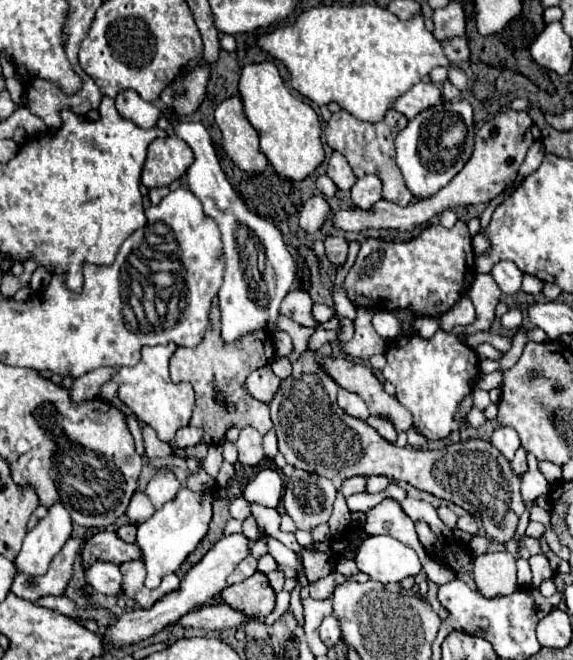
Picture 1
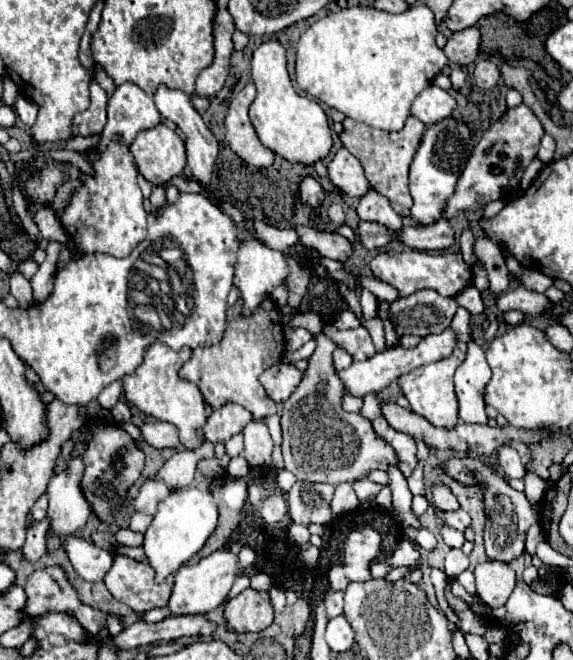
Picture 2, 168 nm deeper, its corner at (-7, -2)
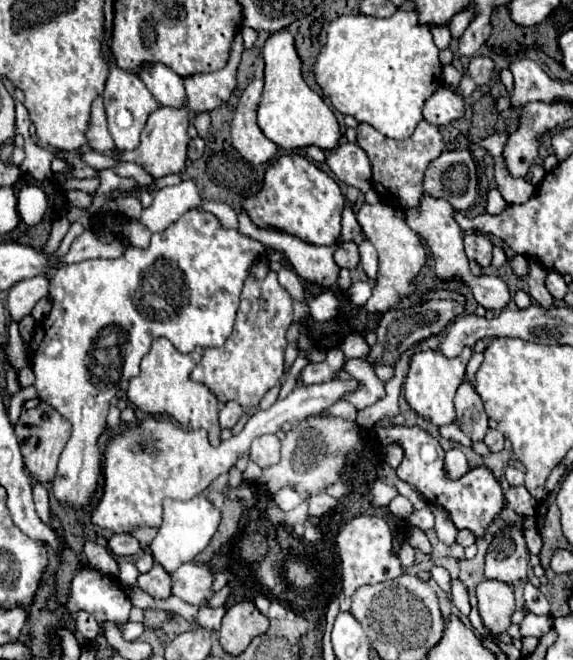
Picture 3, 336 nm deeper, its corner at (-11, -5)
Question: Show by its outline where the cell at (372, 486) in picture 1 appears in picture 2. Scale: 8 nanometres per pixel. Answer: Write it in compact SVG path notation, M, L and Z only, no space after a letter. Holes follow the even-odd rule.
M359 479L359 481L355 483L355 493L357 493L357 497L363 501L363 499L369 499L369 497L377 497L383 487L385 487L385 485L373 483L373 481L369 481L369 479Z

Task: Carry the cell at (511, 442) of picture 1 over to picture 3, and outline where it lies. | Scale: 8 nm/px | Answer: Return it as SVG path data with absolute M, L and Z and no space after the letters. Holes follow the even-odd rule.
M509 466L505 470L505 480L509 482L509 486L523 486L523 480L525 480L525 474L513 466Z

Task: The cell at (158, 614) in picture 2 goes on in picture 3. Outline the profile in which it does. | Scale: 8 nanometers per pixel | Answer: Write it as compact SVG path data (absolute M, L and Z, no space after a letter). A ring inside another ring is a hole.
M201 606L199 614L197 614L197 624L207 628L207 630L219 630L223 614L225 614L225 608L207 608L207 606Z

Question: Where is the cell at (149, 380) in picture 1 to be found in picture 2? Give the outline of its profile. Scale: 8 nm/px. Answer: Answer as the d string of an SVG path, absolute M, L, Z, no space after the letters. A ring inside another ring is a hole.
M155 341L147 349L143 365L139 365L133 375L125 375L121 381L123 381L125 397L133 407L137 407L145 415L151 415L159 421L173 423L179 429L181 445L187 449L197 449L201 445L199 429L201 429L203 421L207 419L207 411L205 411L205 401L203 401L197 385L179 379L177 371L181 365L183 365L183 359L179 357L177 351L169 349L161 341Z

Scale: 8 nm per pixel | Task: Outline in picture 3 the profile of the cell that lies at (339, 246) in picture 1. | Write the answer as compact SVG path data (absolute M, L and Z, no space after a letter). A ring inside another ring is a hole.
M343 242L337 250L335 250L335 262L339 268L357 268L359 264L359 250L355 242Z

